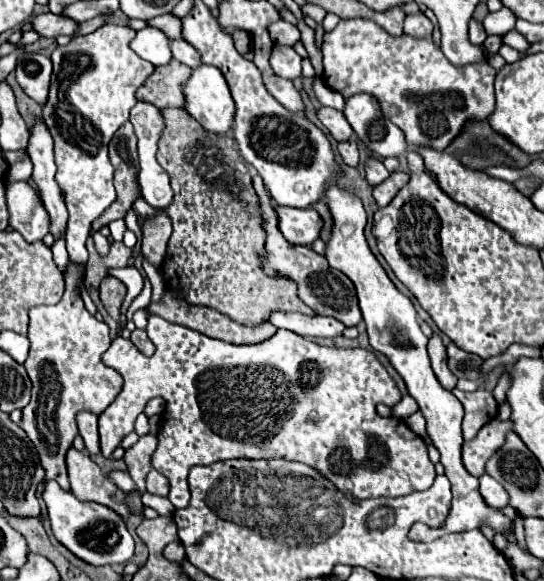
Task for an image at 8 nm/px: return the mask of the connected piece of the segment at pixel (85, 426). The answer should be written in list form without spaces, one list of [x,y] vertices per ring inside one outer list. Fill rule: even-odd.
[[[79,413],[77,415],[77,423],[79,423],[79,435],[85,441],[85,449],[91,455],[97,455],[101,451],[99,447],[99,425],[97,425],[97,415],[93,413]]]

